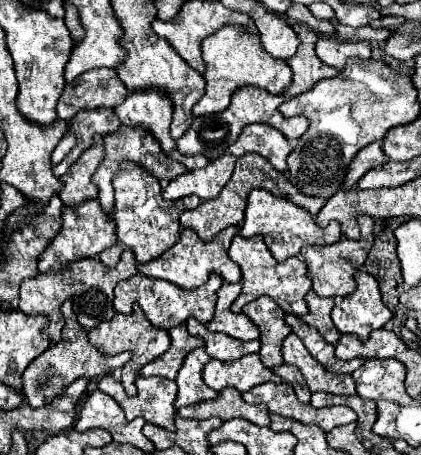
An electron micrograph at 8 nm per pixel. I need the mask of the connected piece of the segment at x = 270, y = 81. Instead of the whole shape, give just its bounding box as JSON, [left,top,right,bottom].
[192,26,292,116]

